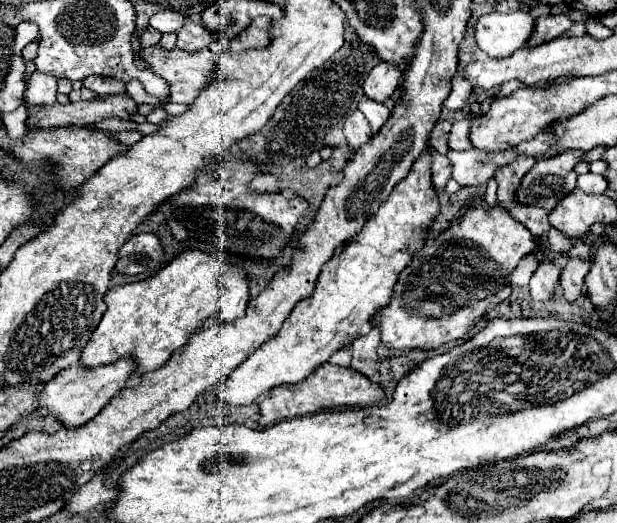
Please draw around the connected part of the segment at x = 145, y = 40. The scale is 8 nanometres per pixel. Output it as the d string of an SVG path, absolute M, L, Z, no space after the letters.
M149 26L145 33L142 35L140 44L143 48L154 46L154 44L159 43L161 37L162 37L161 32Z

